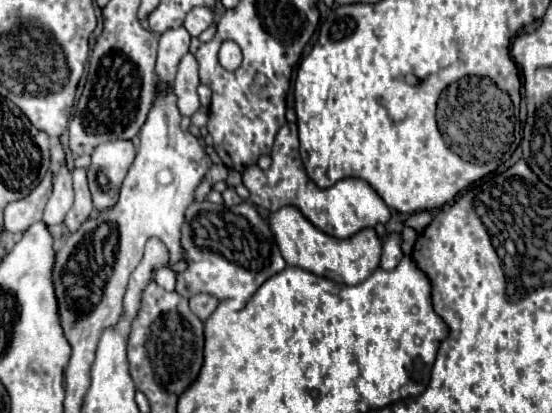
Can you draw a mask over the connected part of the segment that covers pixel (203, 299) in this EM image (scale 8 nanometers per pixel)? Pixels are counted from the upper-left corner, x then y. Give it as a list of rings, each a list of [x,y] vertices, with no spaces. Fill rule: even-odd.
[[[195,294],[193,298],[189,298],[189,306],[191,310],[201,318],[207,320],[211,316],[211,312],[215,310],[215,306],[219,304],[219,300],[211,294]]]

